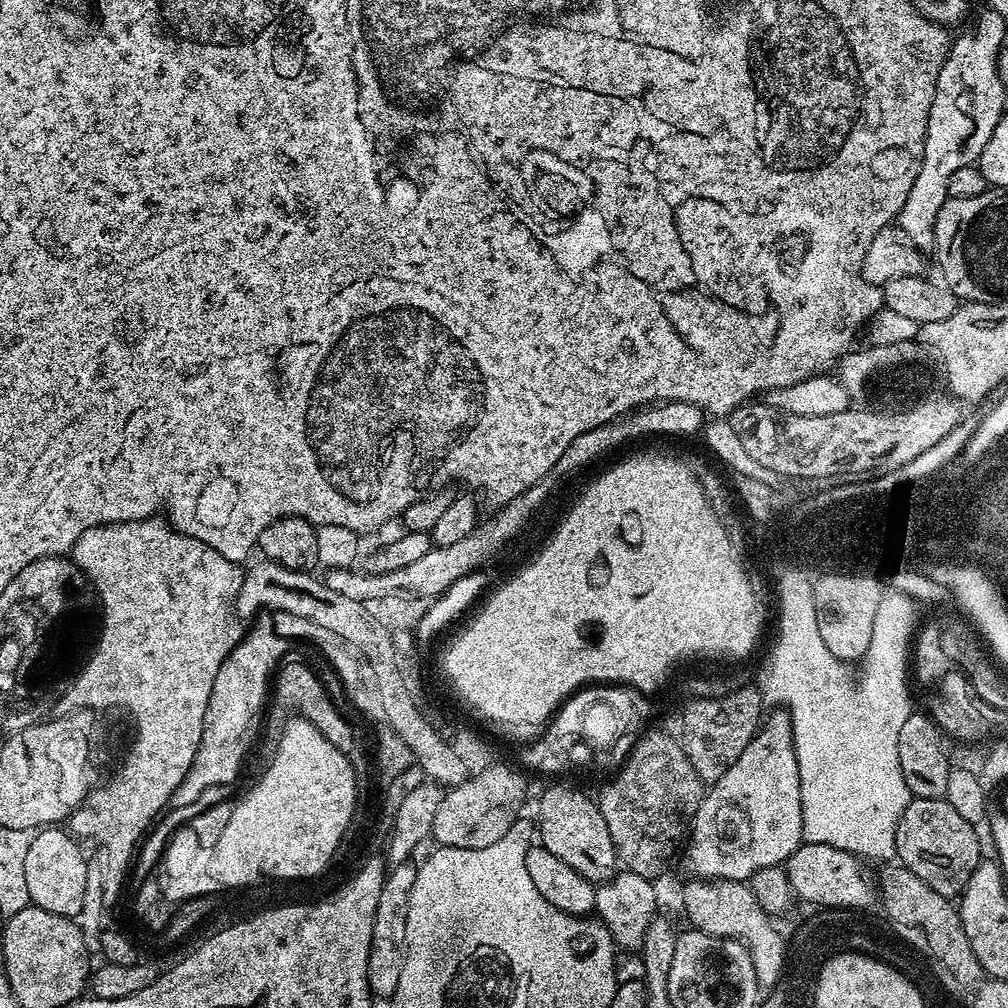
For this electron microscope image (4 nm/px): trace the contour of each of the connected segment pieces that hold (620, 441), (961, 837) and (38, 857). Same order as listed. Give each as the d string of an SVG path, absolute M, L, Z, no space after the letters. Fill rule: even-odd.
M669 400L657 402L641 410L633 410L623 416L598 426L594 430L586 430L586 434L578 434L570 446L566 446L566 454L554 462L551 470L543 476L530 490L518 494L503 506L497 507L496 512L488 521L481 523L466 538L454 542L454 546L434 546L428 554L423 555L418 562L412 562L404 569L394 570L392 573L370 573L365 570L352 568L329 568L322 576L322 582L330 590L342 594L344 598L354 598L354 602L364 604L370 598L385 598L394 595L404 599L424 599L431 602L442 595L450 586L460 578L465 578L471 572L481 571L488 563L531 522L536 511L552 496L552 491L563 482L567 476L575 474L579 468L595 462L599 456L612 452L615 448L623 446L627 440L640 440L643 436L692 436L701 431L706 424L706 414L698 406Z
M915 798L908 801L896 831L896 860L909 868L930 890L949 898L959 897L970 874L980 865L980 836L977 825L966 822L948 800Z
M45 826L39 829L30 842L25 862L29 898L33 905L50 914L74 918L82 909L90 861L84 857L83 850L75 843L79 844L60 826Z

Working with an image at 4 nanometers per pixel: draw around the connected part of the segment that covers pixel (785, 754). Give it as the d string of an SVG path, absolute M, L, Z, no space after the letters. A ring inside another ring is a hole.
M772 711L767 713L766 719L763 721L760 729L756 732L755 738L750 742L750 746L746 746L746 750L742 750L742 754L738 754L738 762L734 762L734 766L730 766L730 770L726 770L726 774L722 774L722 778L718 778L716 783L711 785L704 793L704 800L698 806L696 816L692 819L690 835L686 840L686 852L688 848L688 864L692 867L691 875L693 877L702 880L738 880L741 882L748 882L751 881L753 874L757 872L759 868L774 866L775 864L783 865L792 857L794 850L800 848L804 838L804 835L802 834L802 798L800 797L798 758L796 757L794 742L792 741L792 720L788 716L787 711Z

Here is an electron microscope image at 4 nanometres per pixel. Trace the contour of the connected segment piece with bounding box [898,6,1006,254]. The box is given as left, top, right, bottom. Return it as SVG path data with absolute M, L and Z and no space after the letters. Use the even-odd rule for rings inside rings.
M981 8L976 17L971 17L972 25L949 43L948 56L942 62L942 70L938 70L918 178L914 178L914 186L910 186L910 194L906 194L906 202L900 207L900 235L925 254L934 248L934 222L938 210L948 201L950 174L979 161L986 142L990 142L990 134L994 134L994 126L1006 114L1006 89L996 66L996 59L1005 47L1006 26L993 8Z

